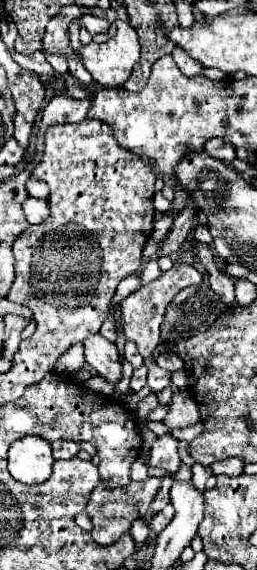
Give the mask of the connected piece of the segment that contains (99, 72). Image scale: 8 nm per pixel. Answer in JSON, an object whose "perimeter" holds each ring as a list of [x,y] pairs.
{"perimeter":[[[118,20],[116,26],[118,26],[116,36],[108,38],[102,44],[90,42],[90,44],[83,45],[79,36],[71,35],[70,44],[72,48],[82,54],[82,62],[84,62],[86,70],[92,74],[94,82],[102,84],[102,86],[122,86],[126,82],[126,78],[130,76],[132,68],[136,66],[136,62],[140,60],[140,42],[138,42],[136,30],[132,30],[132,26],[128,22],[124,22],[124,20]]]}

